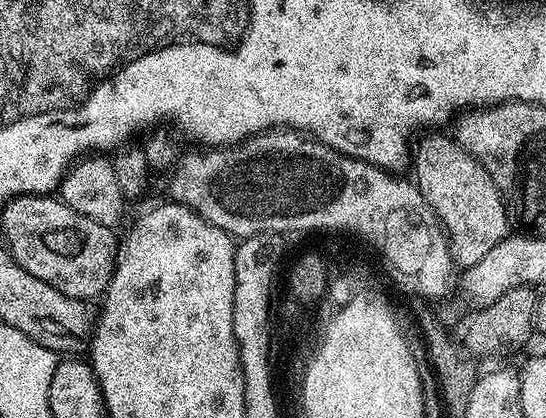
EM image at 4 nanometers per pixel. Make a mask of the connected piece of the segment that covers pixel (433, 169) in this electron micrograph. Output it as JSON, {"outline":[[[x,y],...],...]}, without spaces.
{"outline":[[[427,137],[419,146],[414,146],[413,183],[443,227],[452,262],[466,267],[481,263],[492,247],[509,236],[509,218],[507,205],[489,171],[485,171],[469,151],[462,149],[458,141],[447,137]]]}

